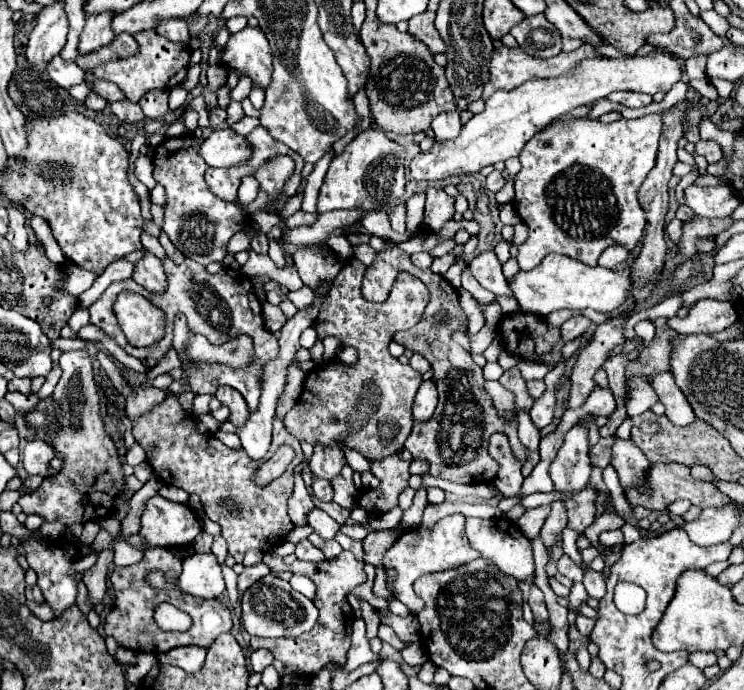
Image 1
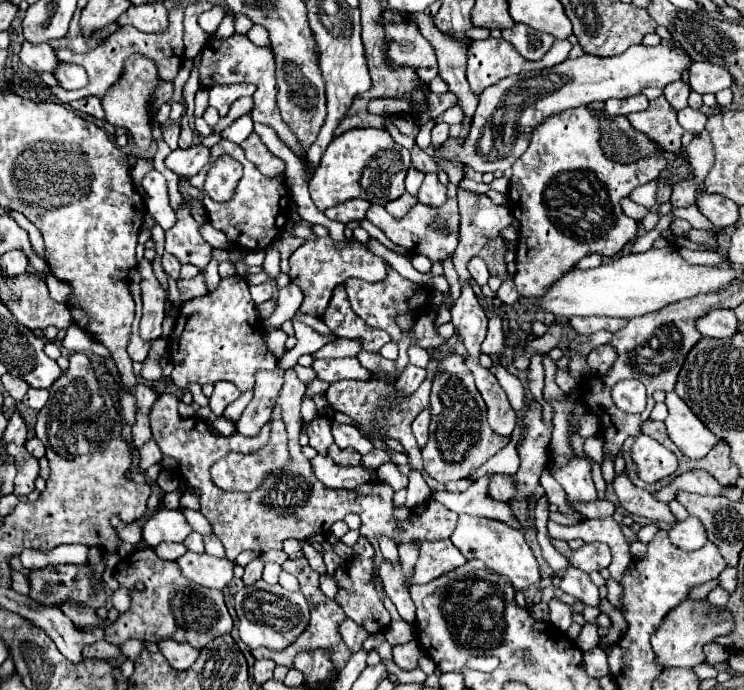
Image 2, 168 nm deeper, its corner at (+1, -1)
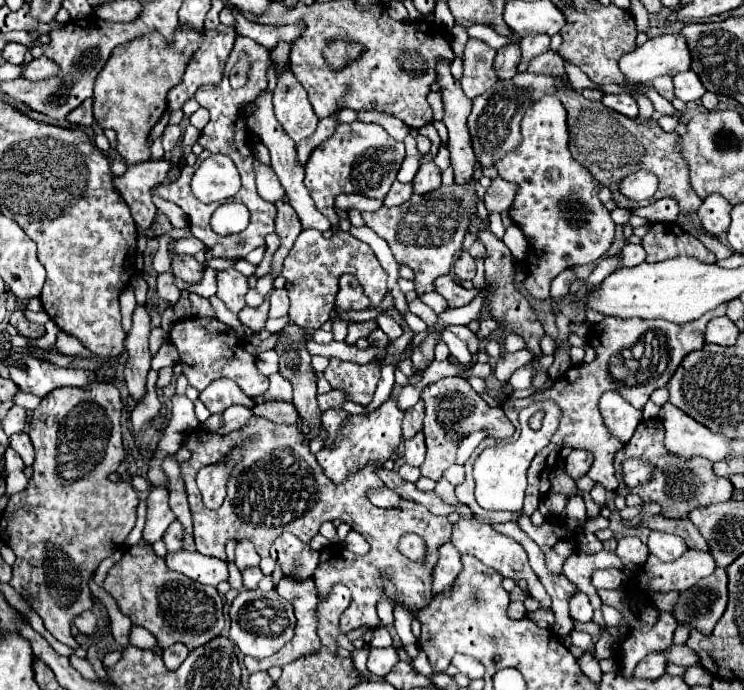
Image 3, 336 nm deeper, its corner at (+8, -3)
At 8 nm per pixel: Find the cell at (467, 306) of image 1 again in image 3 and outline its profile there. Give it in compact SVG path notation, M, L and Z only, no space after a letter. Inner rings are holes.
M442 275L436 279L434 283L436 291L444 297L451 309L463 307L466 303L472 301L472 291L466 291L464 287L460 287L451 275Z

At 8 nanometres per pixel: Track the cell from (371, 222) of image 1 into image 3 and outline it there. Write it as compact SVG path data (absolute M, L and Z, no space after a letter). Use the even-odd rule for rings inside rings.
M472 177L472 181L466 185L442 185L428 195L414 193L406 203L398 207L382 207L374 213L364 213L364 223L390 245L400 265L406 265L414 271L414 291L422 295L434 291L434 279L438 275L450 273L456 253L462 249L462 239L470 227L472 215L476 213L476 205L478 195Z

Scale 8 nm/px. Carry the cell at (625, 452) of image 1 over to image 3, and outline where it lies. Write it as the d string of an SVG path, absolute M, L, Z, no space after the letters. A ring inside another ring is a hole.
M650 517L644 527L648 529L656 529L656 531L662 531L662 533L674 533L674 535L680 535L688 549L696 549L696 551L708 551L708 543L706 539L700 535L700 531L688 521L688 519L666 519L666 517Z

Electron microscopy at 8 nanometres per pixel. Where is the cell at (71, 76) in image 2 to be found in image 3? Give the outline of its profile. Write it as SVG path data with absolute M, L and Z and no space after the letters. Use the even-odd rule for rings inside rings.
M42 55L38 59L32 59L30 63L22 63L22 75L20 77L28 79L28 81L40 81L40 79L48 79L56 71L58 71L58 65Z

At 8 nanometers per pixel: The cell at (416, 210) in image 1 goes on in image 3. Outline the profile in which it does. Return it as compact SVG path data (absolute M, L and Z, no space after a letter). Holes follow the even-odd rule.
M406 157L404 163L402 163L400 169L398 169L398 177L396 177L396 179L398 179L400 183L410 183L410 181L414 179L418 167L420 167L418 157Z

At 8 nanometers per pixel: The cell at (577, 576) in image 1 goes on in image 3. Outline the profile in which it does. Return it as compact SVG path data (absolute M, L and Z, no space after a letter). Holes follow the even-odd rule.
M576 593L570 599L570 615L574 621L588 623L588 621L592 621L592 613L594 613L594 609L592 609L586 593Z

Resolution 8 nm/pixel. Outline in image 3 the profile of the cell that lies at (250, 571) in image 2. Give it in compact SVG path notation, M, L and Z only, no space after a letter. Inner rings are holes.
M242 539L242 541L238 541L236 543L236 565L238 565L238 569L242 571L244 567L256 567L258 563L260 563L260 555L254 551L254 547L252 547L252 543L250 541L246 541L246 539Z

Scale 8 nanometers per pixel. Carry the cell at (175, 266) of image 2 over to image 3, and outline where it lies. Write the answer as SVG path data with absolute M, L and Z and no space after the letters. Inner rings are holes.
M162 273L162 275L158 275L158 285L156 285L156 291L158 291L158 295L164 299L164 301L168 301L170 305L176 305L178 303L178 299L180 299L180 289L172 283L172 273Z

